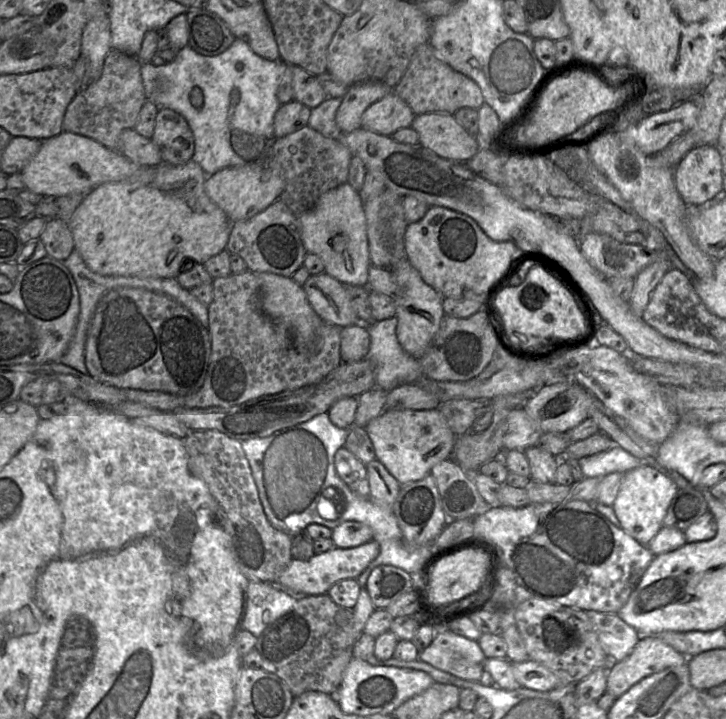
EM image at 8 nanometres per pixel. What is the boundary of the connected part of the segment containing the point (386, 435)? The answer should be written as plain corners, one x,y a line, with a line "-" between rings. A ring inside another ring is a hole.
386,410
372,419
365,430
373,444
376,459
403,485
423,479
439,462
452,456
457,436
438,410

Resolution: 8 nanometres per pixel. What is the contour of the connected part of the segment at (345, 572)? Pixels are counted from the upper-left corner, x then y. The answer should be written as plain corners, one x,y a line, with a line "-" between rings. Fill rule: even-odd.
371,540
352,548
334,548
317,554
308,560
292,559
290,564
280,574
276,586
284,589
291,595
314,596
323,595
330,587
344,579
357,579
357,577
379,555
379,543

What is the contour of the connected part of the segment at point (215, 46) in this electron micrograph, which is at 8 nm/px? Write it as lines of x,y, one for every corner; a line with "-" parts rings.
195,9
187,13
188,45
197,53
215,56
227,50
236,37
215,13

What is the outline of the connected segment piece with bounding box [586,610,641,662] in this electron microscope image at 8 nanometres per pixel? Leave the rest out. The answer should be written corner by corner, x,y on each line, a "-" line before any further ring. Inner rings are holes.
593,610
586,611
586,614
611,662
625,659
641,638
639,632
617,614

